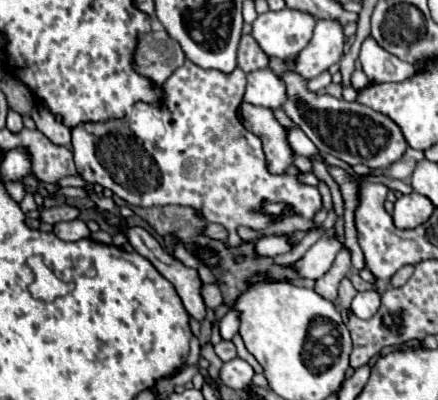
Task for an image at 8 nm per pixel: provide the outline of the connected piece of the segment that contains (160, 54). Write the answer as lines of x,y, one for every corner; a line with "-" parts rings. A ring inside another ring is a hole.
149,32
141,36
135,52
135,68
139,74
161,84
183,62
185,62
185,54
173,38
167,38
165,34
159,32

